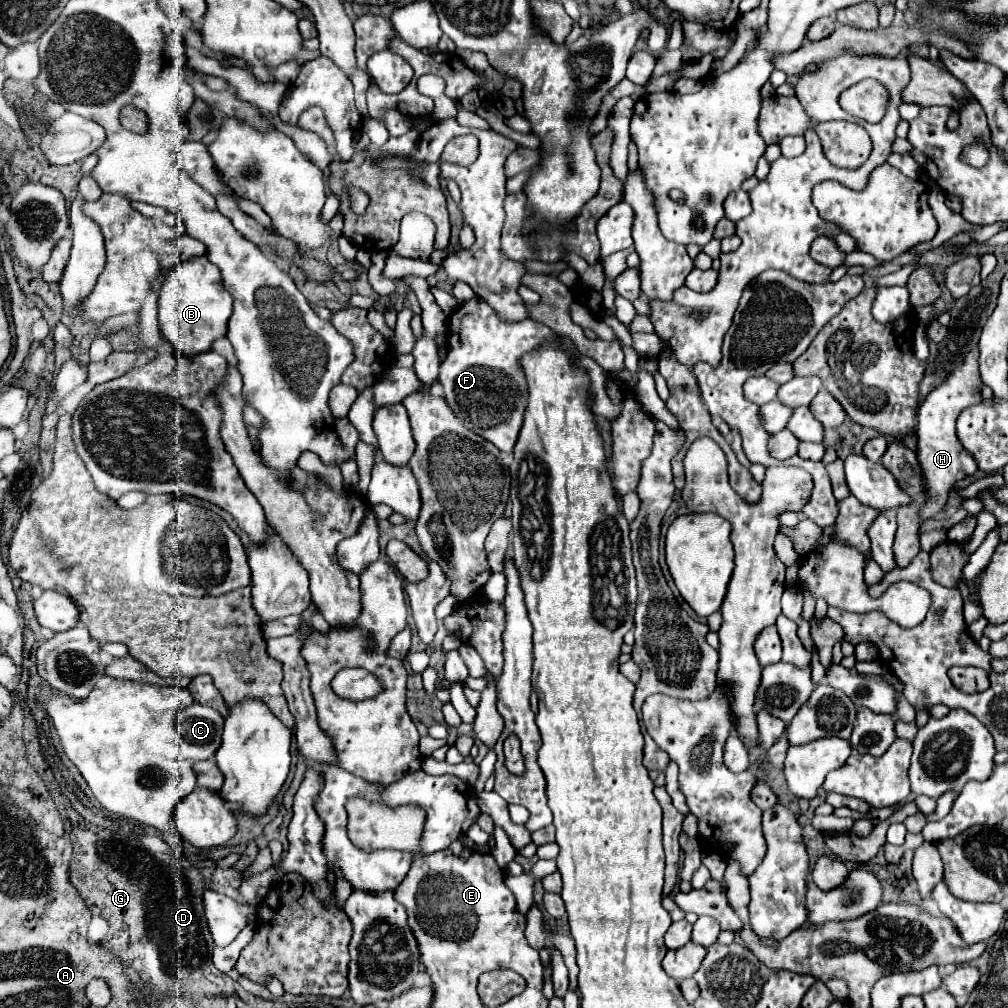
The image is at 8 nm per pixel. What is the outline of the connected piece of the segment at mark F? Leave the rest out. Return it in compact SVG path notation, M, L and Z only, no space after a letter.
M478 296L460 304L450 316L450 328L446 334L448 358L440 366L438 376L444 386L444 396L466 428L490 440L502 452L512 452L528 400L526 378L518 358L524 352L538 348L544 340L550 342L550 338L554 336L548 326L536 320L506 322Z

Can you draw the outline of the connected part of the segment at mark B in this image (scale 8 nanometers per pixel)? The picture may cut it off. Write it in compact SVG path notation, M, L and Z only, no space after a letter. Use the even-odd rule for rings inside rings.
M206 256L182 262L166 274L158 296L158 320L162 335L176 348L180 358L192 360L196 354L208 352L218 338L224 338L230 314L232 296L222 284L220 270L212 266Z

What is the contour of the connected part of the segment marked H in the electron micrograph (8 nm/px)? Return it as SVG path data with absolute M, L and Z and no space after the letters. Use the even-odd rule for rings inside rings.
M974 346L968 352L968 358L964 358L964 362L960 366L956 366L956 370L952 370L952 374L936 390L932 390L928 394L928 398L924 398L924 402L918 408L918 426L916 426L918 460L922 466L922 472L924 472L924 486L928 488L928 494L930 494L930 500L922 508L920 522L924 522L924 520L932 518L936 512L940 512L942 506L946 504L946 498L948 498L948 492L952 490L952 486L958 480L972 476L978 470L972 454L968 454L958 442L956 418L964 408L984 402L980 390L982 390L982 378L978 372L978 346Z

